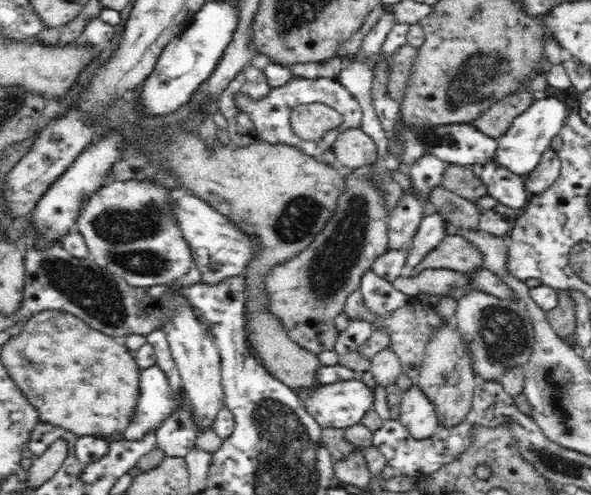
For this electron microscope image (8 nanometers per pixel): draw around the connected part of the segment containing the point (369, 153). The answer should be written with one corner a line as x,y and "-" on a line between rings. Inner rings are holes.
360,128
341,133
331,150
347,169
369,166
377,160
377,145

